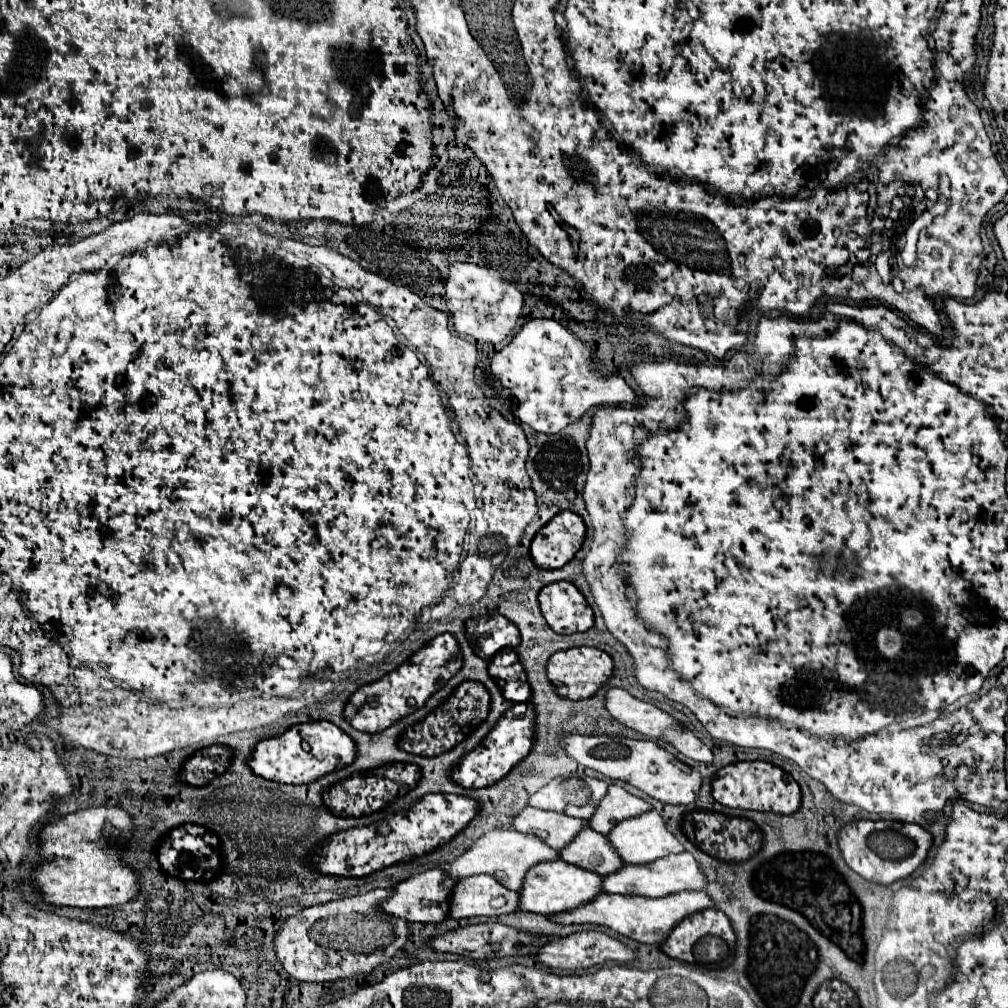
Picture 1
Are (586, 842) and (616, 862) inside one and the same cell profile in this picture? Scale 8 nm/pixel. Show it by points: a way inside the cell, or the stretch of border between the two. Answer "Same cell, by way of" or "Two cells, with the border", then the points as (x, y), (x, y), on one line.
Same cell, by way of (610, 857)

